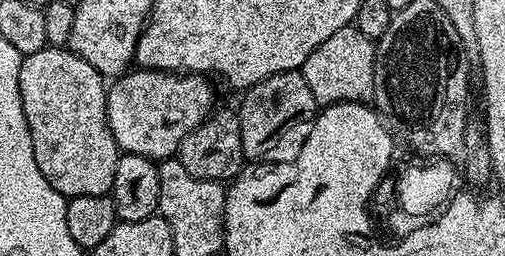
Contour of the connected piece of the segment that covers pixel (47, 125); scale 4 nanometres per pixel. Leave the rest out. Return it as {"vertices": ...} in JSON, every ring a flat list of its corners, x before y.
{"vertices":[[43,46,38,52,25,54,18,72,18,88,22,96,22,112,26,112,26,124,30,128,30,140,34,144,34,160,38,160,38,172,50,180,50,184,65,198,98,196,112,189,114,168,121,151,108,127,106,100,108,91,104,75,96,71,82,56,64,46]]}

